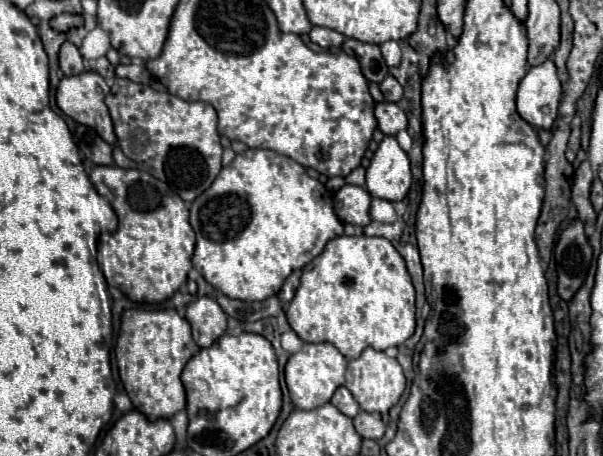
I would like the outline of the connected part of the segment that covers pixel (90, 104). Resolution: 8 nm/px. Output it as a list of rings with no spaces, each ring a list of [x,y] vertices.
[[[82,72],[60,80],[56,104],[72,120],[94,128],[104,142],[116,144],[116,134],[104,102],[106,92],[108,86],[100,74]]]

